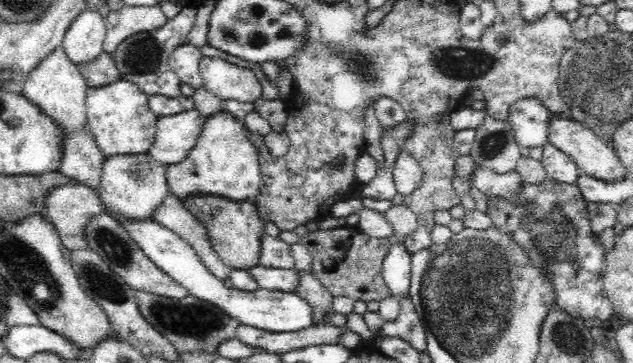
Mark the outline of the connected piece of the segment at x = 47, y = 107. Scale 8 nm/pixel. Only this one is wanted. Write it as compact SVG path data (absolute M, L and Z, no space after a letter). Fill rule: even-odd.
M59 47L51 55L42 59L29 74L21 94L51 118L57 124L57 128L61 128L61 161L58 172L83 186L96 190L102 179L105 157L92 136L86 118L87 90L83 74L65 56L63 48Z

